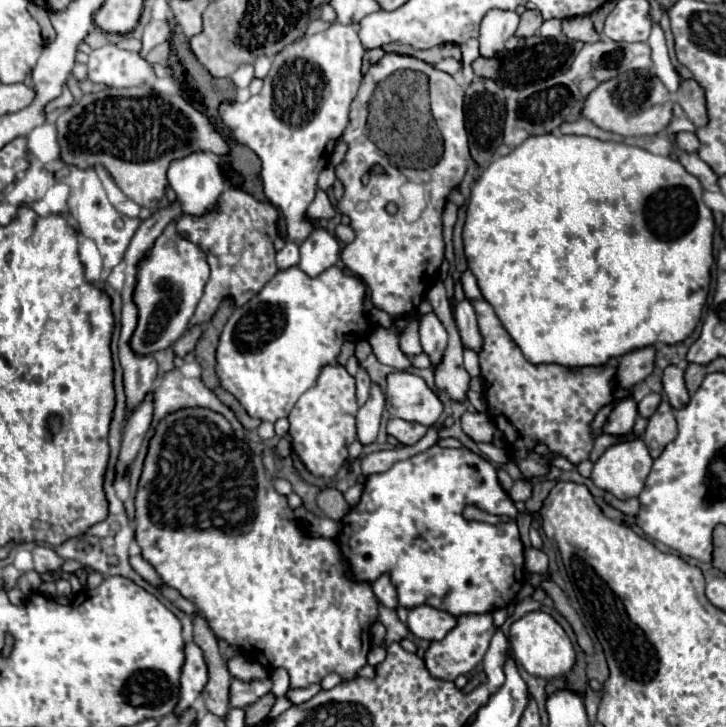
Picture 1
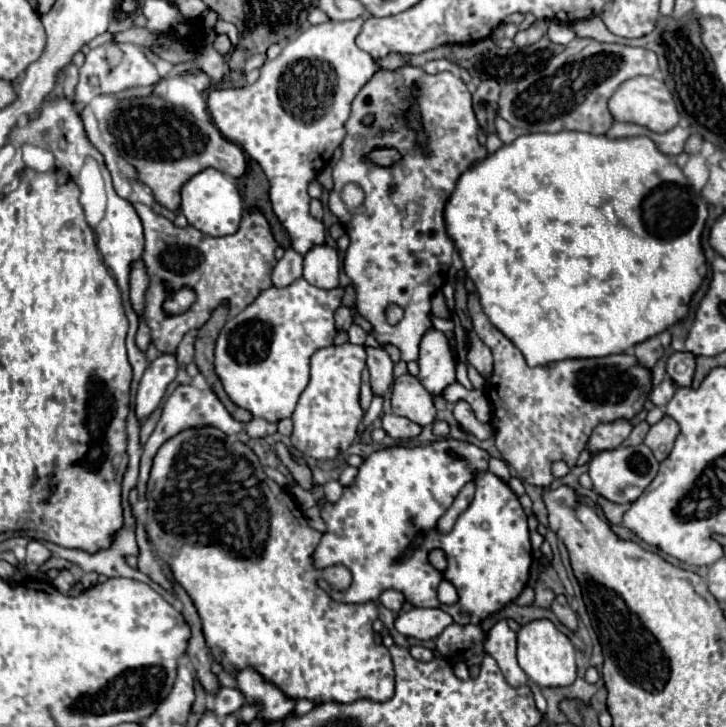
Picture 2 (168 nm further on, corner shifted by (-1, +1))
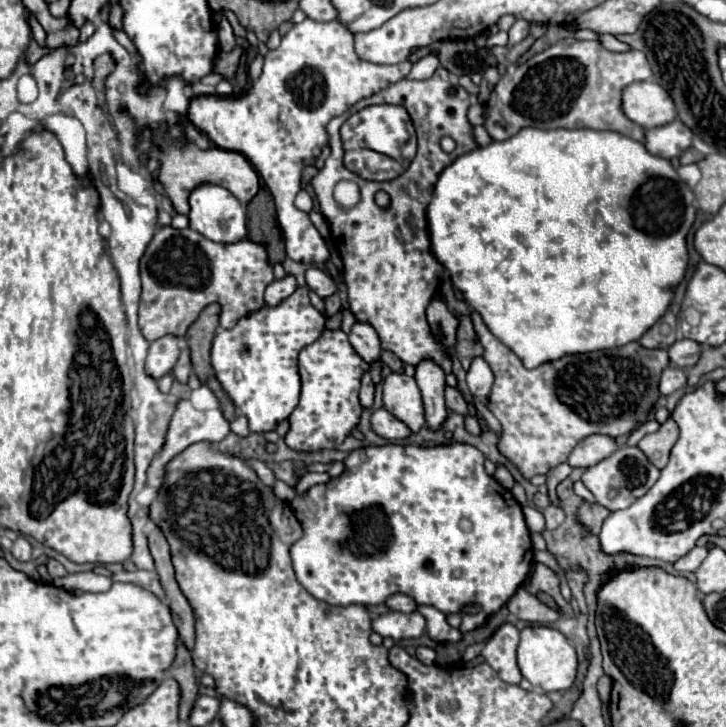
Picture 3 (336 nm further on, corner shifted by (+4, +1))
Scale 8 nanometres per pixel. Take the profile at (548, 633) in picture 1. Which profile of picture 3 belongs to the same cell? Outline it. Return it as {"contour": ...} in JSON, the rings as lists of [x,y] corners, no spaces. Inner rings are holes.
{"contour":[[[534,625],[534,627],[524,627],[520,631],[520,645],[518,645],[518,667],[520,673],[534,685],[540,687],[546,693],[552,691],[564,691],[574,685],[576,679],[576,651],[568,643],[568,639],[546,625]]]}

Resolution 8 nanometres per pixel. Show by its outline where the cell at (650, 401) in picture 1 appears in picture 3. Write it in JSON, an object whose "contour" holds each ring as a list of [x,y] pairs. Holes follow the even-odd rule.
{"contour":[[[670,365],[670,367],[664,369],[664,373],[660,377],[660,395],[668,397],[668,395],[672,395],[676,389],[680,389],[684,385],[686,385],[686,373],[680,367]]]}

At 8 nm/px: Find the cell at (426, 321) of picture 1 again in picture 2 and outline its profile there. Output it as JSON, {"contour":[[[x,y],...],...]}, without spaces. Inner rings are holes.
{"contour":[[[429,329],[421,339],[421,353],[419,353],[419,381],[431,395],[441,395],[445,387],[455,383],[455,363],[449,351],[447,337],[437,331]]]}

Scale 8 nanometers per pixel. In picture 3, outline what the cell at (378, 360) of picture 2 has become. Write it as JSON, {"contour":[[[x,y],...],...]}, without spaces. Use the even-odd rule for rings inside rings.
{"contour":[[[356,321],[356,325],[350,331],[350,343],[356,349],[356,353],[368,365],[380,361],[380,353],[382,353],[380,339],[378,339],[378,335],[376,335],[376,331],[372,327],[366,327],[366,323],[358,323]]]}

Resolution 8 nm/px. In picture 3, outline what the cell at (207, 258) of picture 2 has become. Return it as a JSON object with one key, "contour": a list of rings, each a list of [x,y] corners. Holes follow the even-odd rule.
{"contour":[[[158,227],[140,259],[140,279],[144,289],[140,295],[138,325],[146,341],[156,341],[164,335],[184,337],[200,311],[210,303],[220,303],[222,327],[234,327],[234,323],[238,323],[238,319],[242,319],[246,311],[254,311],[264,305],[264,289],[266,283],[274,281],[274,273],[266,247],[262,243],[254,243],[250,239],[240,239],[236,243],[214,243],[192,229],[178,231],[174,227]]]}

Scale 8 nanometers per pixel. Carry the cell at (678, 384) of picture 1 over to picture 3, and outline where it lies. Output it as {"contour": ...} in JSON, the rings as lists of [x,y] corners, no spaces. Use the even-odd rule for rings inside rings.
{"contour":[[[682,339],[682,341],[676,341],[668,349],[668,357],[676,367],[690,369],[692,365],[696,365],[696,361],[700,357],[700,351],[702,351],[700,343],[694,343],[692,339]]]}

